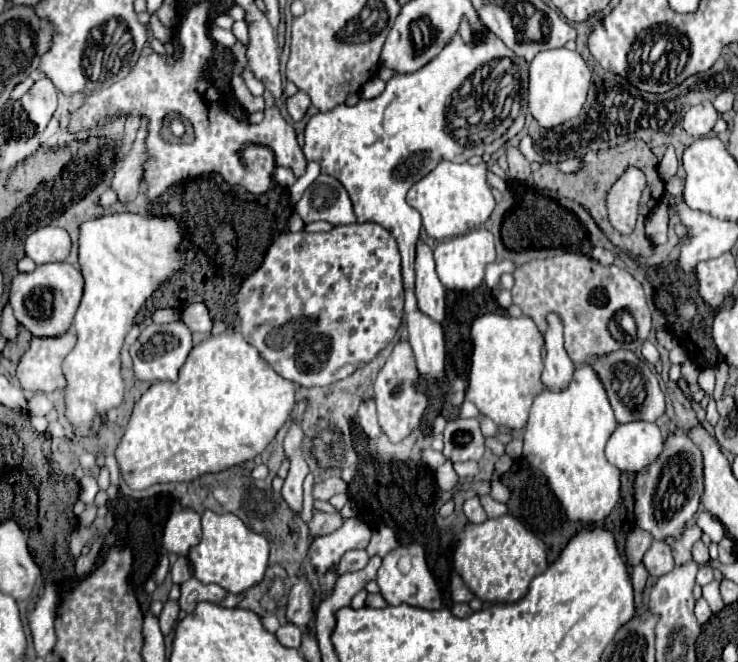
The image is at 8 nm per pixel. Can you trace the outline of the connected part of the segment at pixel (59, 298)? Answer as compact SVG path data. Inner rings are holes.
M68 262L40 264L32 272L18 272L10 286L10 306L16 320L30 330L32 336L58 336L64 334L74 320L82 298L84 280L78 268Z

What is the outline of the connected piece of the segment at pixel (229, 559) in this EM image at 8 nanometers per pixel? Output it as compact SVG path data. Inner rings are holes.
M206 510L202 514L202 538L198 546L192 546L188 554L194 576L204 584L218 584L226 592L238 594L240 590L252 588L264 578L268 566L268 542L262 534L252 532L236 514L216 514Z

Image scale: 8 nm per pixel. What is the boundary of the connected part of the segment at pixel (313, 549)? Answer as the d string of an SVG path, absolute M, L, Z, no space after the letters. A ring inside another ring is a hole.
M348 518L332 534L312 538L308 556L314 564L314 568L320 574L324 574L328 568L338 564L338 560L342 558L342 554L346 550L366 548L368 542L370 542L370 536L372 536L372 528L364 520Z

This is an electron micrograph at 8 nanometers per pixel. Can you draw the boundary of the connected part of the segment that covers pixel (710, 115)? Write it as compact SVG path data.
M712 102L696 104L684 114L684 130L696 138L706 136L712 132L716 118L718 118L718 112L712 106Z

